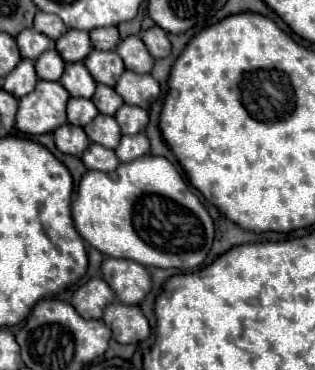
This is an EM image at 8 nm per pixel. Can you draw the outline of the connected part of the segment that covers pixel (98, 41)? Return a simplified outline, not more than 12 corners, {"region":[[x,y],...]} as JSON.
{"region":[[116,27],[90,31],[94,49],[112,51],[120,41]]}

